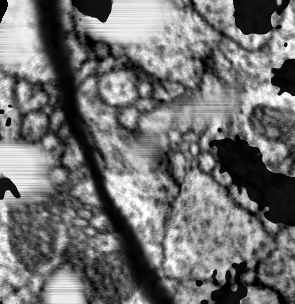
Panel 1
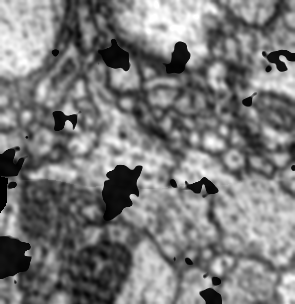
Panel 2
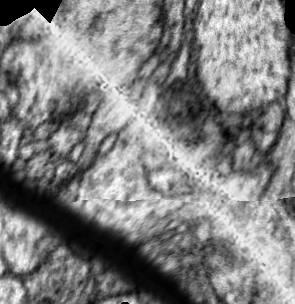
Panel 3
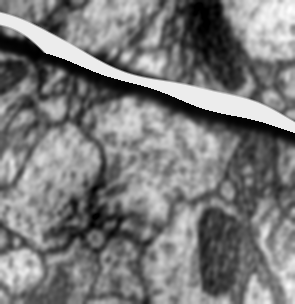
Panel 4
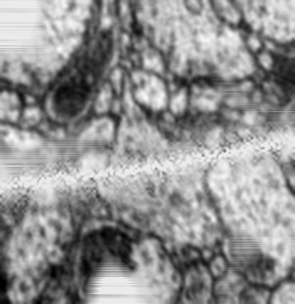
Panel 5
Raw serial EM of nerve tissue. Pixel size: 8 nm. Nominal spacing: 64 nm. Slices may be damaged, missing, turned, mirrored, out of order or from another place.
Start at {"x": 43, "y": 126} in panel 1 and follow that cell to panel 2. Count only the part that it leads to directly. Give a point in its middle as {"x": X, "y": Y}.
{"x": 8, "y": 118}

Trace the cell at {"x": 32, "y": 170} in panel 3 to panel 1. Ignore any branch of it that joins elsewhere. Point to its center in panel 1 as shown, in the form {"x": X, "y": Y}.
{"x": 186, "y": 112}

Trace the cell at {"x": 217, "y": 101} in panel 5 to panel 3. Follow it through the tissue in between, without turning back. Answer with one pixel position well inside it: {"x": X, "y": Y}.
{"x": 63, "y": 142}

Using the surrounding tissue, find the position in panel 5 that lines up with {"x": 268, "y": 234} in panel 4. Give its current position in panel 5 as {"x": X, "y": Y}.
{"x": 47, "y": 240}

